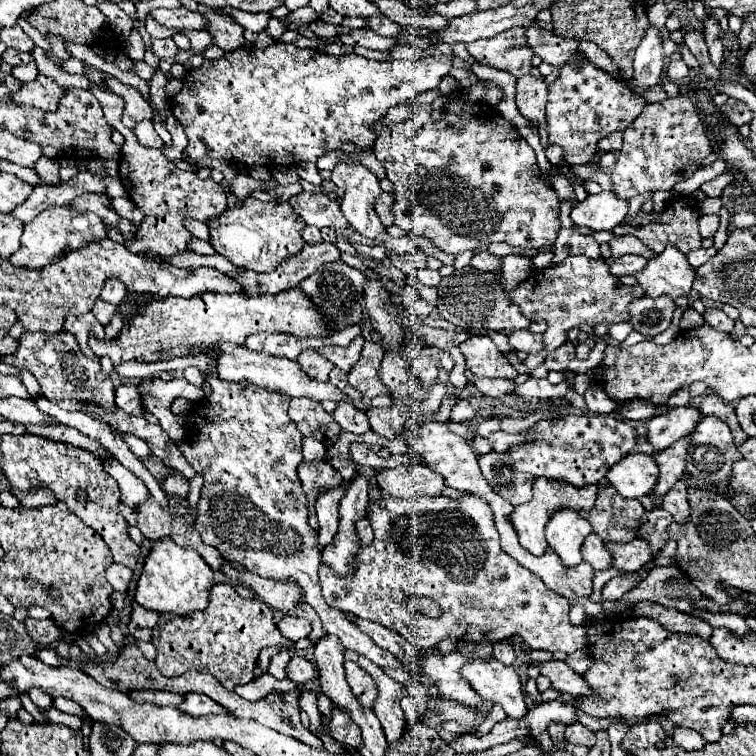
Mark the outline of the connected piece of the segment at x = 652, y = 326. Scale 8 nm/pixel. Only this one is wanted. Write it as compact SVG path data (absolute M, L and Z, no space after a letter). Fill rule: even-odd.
M669 296L635 298L629 304L629 314L631 314L629 322L633 324L635 332L651 338L669 328L675 308L677 306Z

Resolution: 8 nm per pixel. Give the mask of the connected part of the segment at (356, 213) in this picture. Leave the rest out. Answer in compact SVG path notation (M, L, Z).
M355 160L355 162L339 162L339 164L333 168L333 172L331 172L331 180L333 180L335 186L339 186L339 188L343 190L341 212L343 212L343 216L347 218L349 226L351 226L353 230L357 230L359 234L363 234L363 236L373 238L373 240L379 242L379 246L373 246L373 248L371 248L371 246L353 244L353 246L357 248L357 252L361 252L365 258L369 258L369 260L375 262L375 264L373 264L373 270L375 270L375 272L379 272L379 274L395 280L399 286L405 286L405 274L389 264L387 254L391 254L391 252L393 252L393 254L407 254L407 252L415 250L417 246L413 244L413 240L411 240L409 236L393 238L393 236L389 236L389 234L385 232L385 226L381 224L381 220L379 220L379 216L377 216L377 212L375 212L375 202L377 202L377 198L379 198L381 192L383 192L381 186L379 186L379 178L377 178L369 168L365 168L361 162Z

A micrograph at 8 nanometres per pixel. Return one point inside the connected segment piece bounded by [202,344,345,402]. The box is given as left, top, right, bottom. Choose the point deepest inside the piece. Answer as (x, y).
(235, 363)

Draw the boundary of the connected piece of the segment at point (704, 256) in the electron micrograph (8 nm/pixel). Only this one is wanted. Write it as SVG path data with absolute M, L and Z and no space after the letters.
M699 248L699 250L689 252L687 258L689 258L689 264L691 264L693 268L699 268L701 264L705 264L705 262L707 262L709 258L713 258L715 254L717 254L715 248Z

